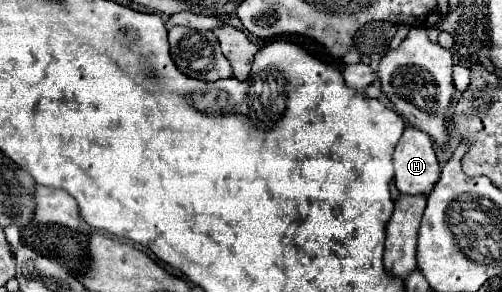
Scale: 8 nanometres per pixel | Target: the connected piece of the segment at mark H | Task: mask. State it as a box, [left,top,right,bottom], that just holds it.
[393,126,439,194]

